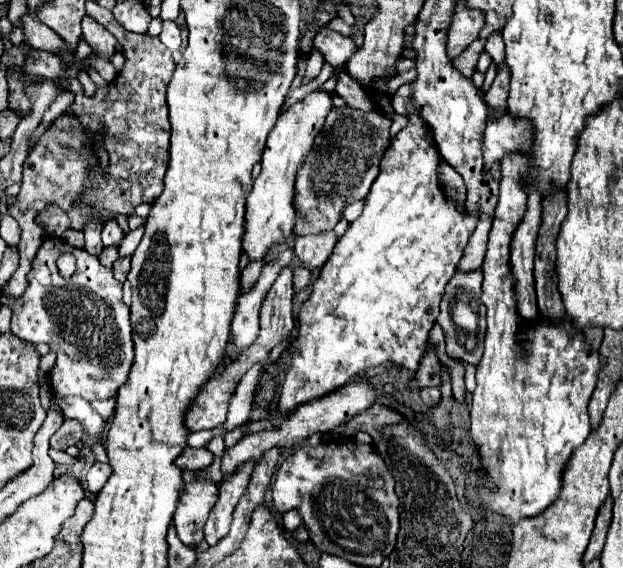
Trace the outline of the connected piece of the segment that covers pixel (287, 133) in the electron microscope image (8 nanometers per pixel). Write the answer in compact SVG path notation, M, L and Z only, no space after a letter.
M323 86L315 88L311 94L307 94L301 102L293 104L289 110L281 112L277 118L277 124L273 126L273 130L269 132L267 138L267 146L263 152L263 160L261 160L261 174L253 184L253 192L247 198L247 214L245 214L245 236L243 236L243 252L249 254L251 260L263 260L267 256L267 252L279 244L285 242L287 236L291 234L293 226L295 226L295 208L293 208L293 200L295 200L295 180L297 180L297 172L303 166L303 160L307 158L307 152L311 152L313 148L313 140L315 136L323 130L323 122L327 118L327 114L333 110L333 98L335 92L327 92L323 90Z

